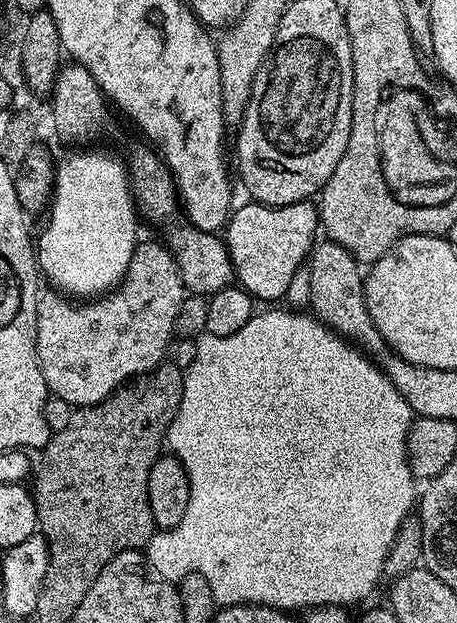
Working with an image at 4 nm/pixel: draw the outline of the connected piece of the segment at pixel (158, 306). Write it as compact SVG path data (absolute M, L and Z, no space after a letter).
M140 240L133 251L127 276L114 291L98 299L76 303L58 291L40 292L37 303L39 366L45 375L48 390L54 396L56 393L61 400L68 401L71 407L101 403L120 385L153 372L158 365L168 360L167 348L170 347L171 340L177 337L175 324L179 318L179 309L183 306L185 290L175 256L162 240L159 241Z

